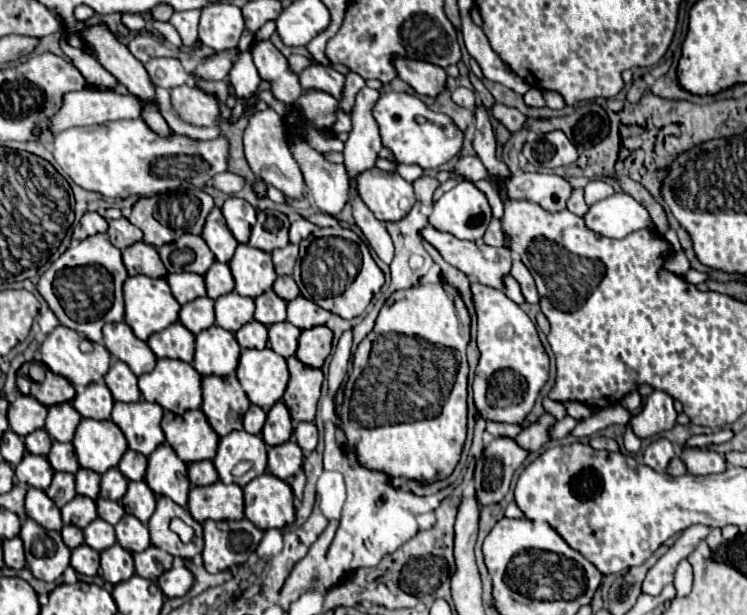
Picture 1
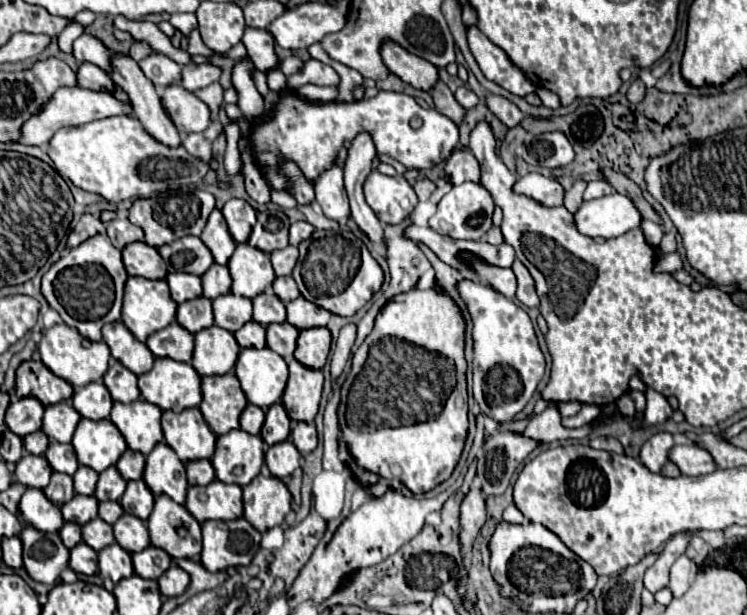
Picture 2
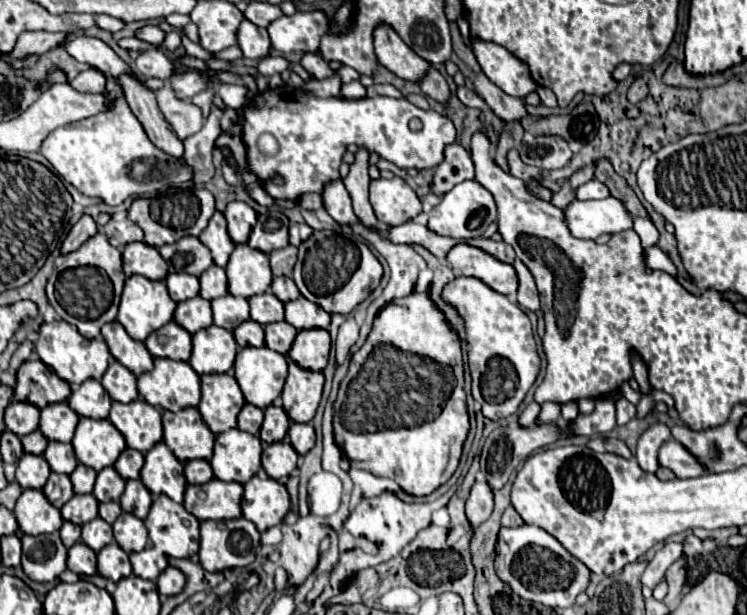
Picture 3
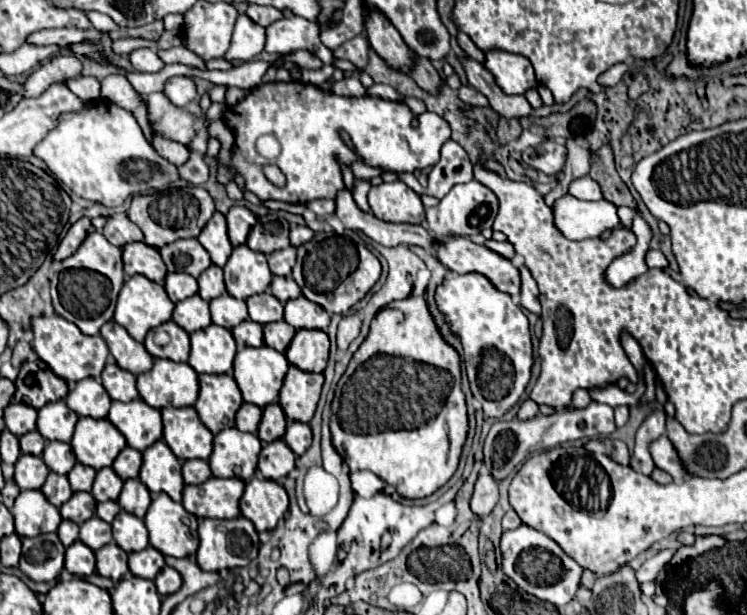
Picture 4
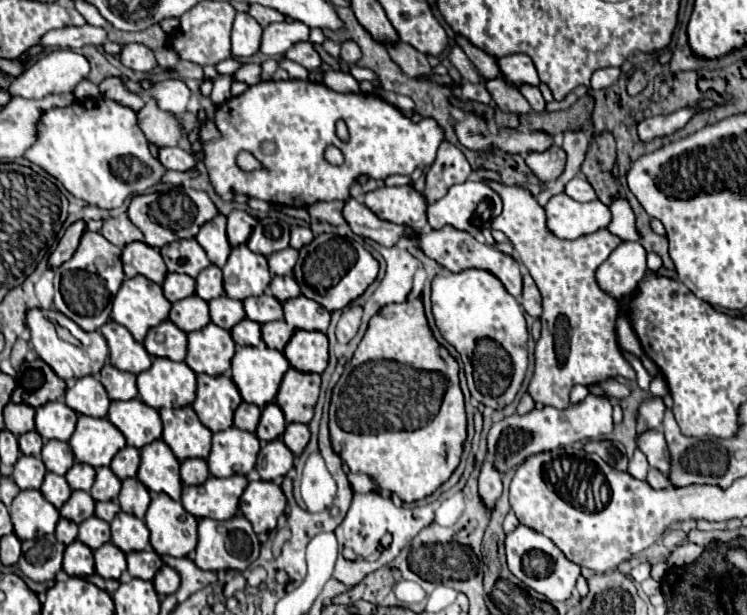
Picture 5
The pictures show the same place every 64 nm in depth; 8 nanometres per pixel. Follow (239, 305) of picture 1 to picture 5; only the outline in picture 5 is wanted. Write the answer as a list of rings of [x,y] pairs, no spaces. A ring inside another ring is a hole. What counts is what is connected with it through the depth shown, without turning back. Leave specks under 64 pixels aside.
[[[226,294],[210,300],[208,304],[210,304],[210,318],[212,318],[212,322],[216,326],[224,328],[224,330],[230,330],[240,320],[246,318],[246,314],[242,310],[242,302],[226,298]]]

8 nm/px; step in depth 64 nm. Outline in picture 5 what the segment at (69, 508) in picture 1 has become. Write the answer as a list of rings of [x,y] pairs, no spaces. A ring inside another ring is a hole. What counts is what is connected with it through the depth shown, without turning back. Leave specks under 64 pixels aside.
[[[76,490],[76,492],[72,492],[72,496],[68,498],[66,506],[60,508],[60,514],[62,514],[64,518],[70,518],[72,522],[80,524],[82,520],[86,520],[86,518],[90,518],[90,516],[94,514],[94,504],[96,504],[96,502],[92,500],[92,496],[90,496],[88,492]]]

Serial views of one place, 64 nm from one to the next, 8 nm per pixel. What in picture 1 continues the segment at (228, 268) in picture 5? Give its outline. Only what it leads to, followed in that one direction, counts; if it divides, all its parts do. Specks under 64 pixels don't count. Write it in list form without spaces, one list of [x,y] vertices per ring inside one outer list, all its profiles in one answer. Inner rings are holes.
[[[238,244],[236,254],[228,262],[228,266],[236,282],[234,292],[238,292],[240,296],[256,298],[268,288],[272,288],[276,280],[270,254],[266,254],[264,250],[252,248],[248,244]]]

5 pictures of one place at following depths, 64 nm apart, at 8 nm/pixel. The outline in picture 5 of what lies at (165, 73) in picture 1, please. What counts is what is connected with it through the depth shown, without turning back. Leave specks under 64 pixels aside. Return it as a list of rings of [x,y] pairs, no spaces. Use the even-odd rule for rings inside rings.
[[[126,44],[126,46],[122,46],[118,58],[126,68],[132,68],[136,72],[148,72],[154,66],[158,66],[154,52],[150,48],[146,48],[144,44]]]

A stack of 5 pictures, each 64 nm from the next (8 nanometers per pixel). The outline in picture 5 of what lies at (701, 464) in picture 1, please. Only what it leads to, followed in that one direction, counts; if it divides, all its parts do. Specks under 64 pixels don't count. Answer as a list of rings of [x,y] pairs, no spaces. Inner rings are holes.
[[[646,430],[636,434],[636,448],[648,458],[652,468],[666,474],[666,440],[660,430]]]

